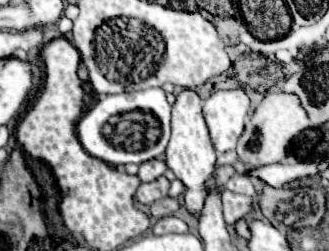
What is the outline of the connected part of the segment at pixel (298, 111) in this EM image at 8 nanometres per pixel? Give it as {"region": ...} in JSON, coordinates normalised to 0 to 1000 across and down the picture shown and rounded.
{"region":[[[848,355],[812,363],[787,426],[757,466],[739,538],[720,570],[720,618],[745,657],[818,657],[818,649],[884,649],[897,625],[878,610],[878,570],[939,506],[933,442],[897,378],[860,371]]]}

